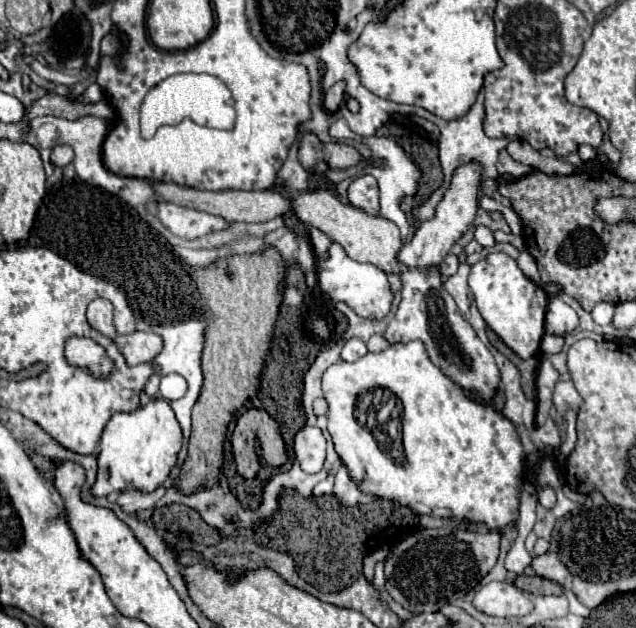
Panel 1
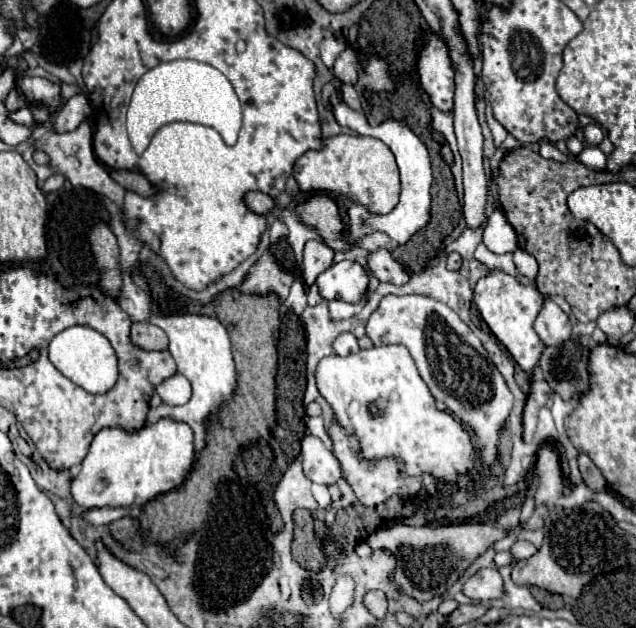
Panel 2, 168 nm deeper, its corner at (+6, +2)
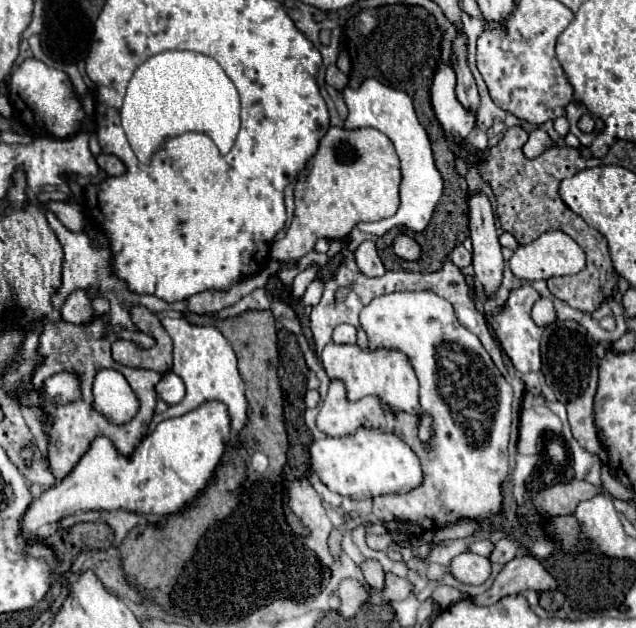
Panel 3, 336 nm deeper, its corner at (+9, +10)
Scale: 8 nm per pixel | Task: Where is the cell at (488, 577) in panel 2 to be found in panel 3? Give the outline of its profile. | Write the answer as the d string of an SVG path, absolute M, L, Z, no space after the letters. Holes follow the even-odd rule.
M463 552L451 560L451 574L463 584L483 584L491 574L489 558L473 552Z

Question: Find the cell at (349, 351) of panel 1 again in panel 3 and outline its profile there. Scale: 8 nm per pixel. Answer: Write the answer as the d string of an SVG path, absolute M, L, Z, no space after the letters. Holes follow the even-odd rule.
M339 324L333 330L333 342L335 344L353 344L355 342L355 328L351 324Z

